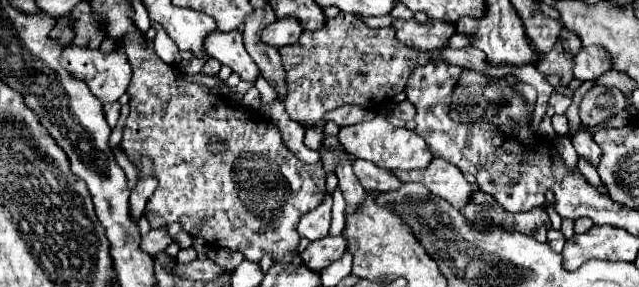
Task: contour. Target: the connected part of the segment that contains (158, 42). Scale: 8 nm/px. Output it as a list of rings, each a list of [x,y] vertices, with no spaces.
[[[151,22],[151,27],[156,30],[156,37],[153,43],[157,55],[166,63],[171,63],[171,65],[179,64],[182,59],[179,55],[180,50],[174,41],[159,23]]]

